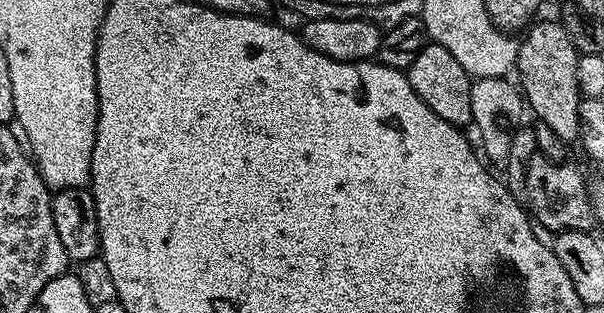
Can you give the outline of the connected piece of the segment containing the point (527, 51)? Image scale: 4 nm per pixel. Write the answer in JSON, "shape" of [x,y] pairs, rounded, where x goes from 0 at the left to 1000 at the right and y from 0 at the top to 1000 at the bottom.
{"shape":[[[886,67],[871,89],[866,137],[856,150],[858,262],[871,339],[886,351],[897,403],[916,412],[922,438],[945,463],[959,438],[959,335],[962,307],[955,272],[955,195],[960,173],[954,163],[942,105],[930,70],[892,73]]]}

